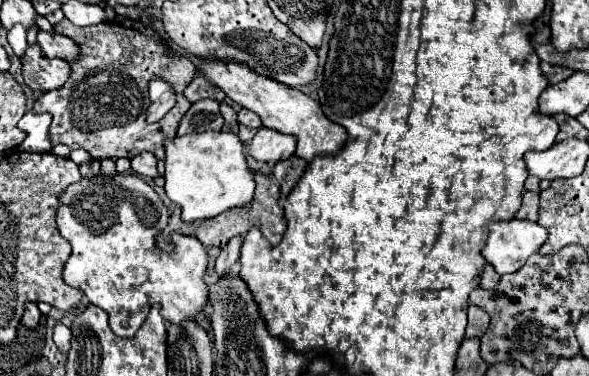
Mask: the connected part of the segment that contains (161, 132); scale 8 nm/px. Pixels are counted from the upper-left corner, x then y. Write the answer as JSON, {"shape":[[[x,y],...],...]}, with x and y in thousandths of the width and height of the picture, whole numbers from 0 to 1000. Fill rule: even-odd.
{"shape":[[[115,51],[92,66],[95,88],[119,98],[132,125],[132,157],[119,162],[119,205],[95,242],[71,247],[54,295],[85,301],[85,375],[88,386],[112,386],[119,396],[146,396],[160,423],[180,418],[228,418],[234,402],[255,402],[272,428],[278,423],[275,370],[299,359],[306,316],[323,285],[323,269],[309,253],[323,215],[333,205],[333,173],[302,146],[261,77],[248,82],[211,77],[200,61],[166,61],[153,72],[129,72]],[[272,205],[285,215],[299,247],[299,279],[282,316],[268,322],[268,338],[248,327],[251,215]]]}

